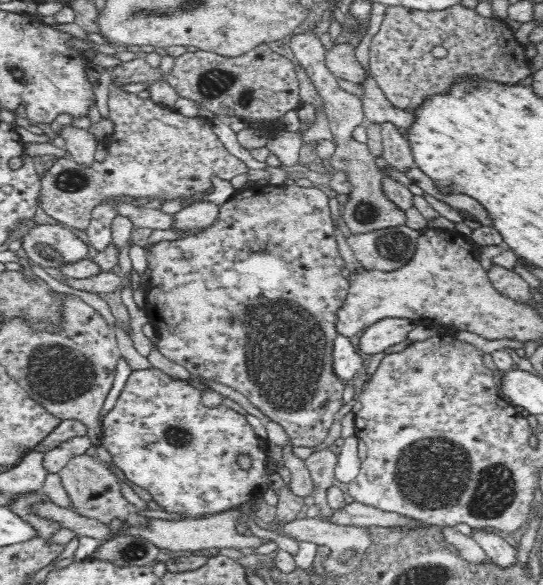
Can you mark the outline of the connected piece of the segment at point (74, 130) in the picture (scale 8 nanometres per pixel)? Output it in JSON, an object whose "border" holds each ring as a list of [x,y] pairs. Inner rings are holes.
{"border":[[[67,124],[54,132],[56,136],[65,140],[65,149],[69,152],[70,158],[86,166],[90,166],[94,162],[94,152],[96,152],[99,140],[88,128]]]}

